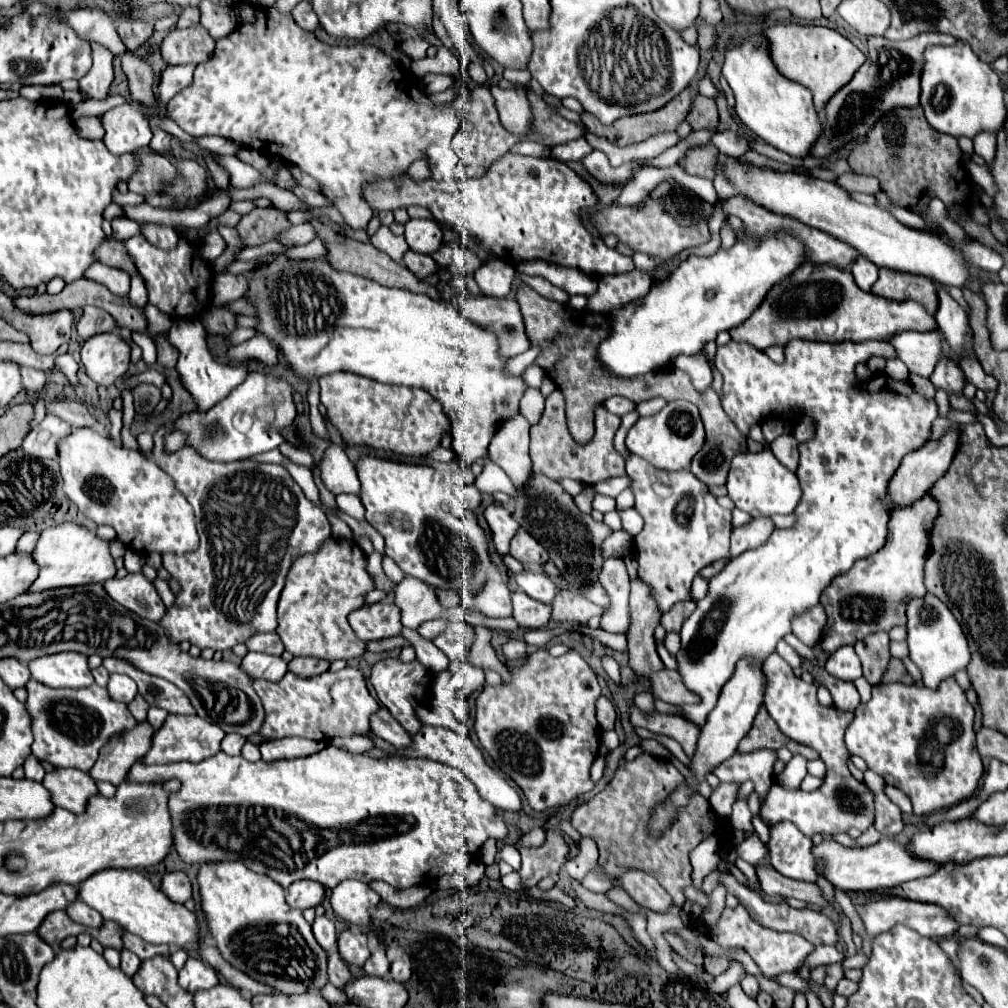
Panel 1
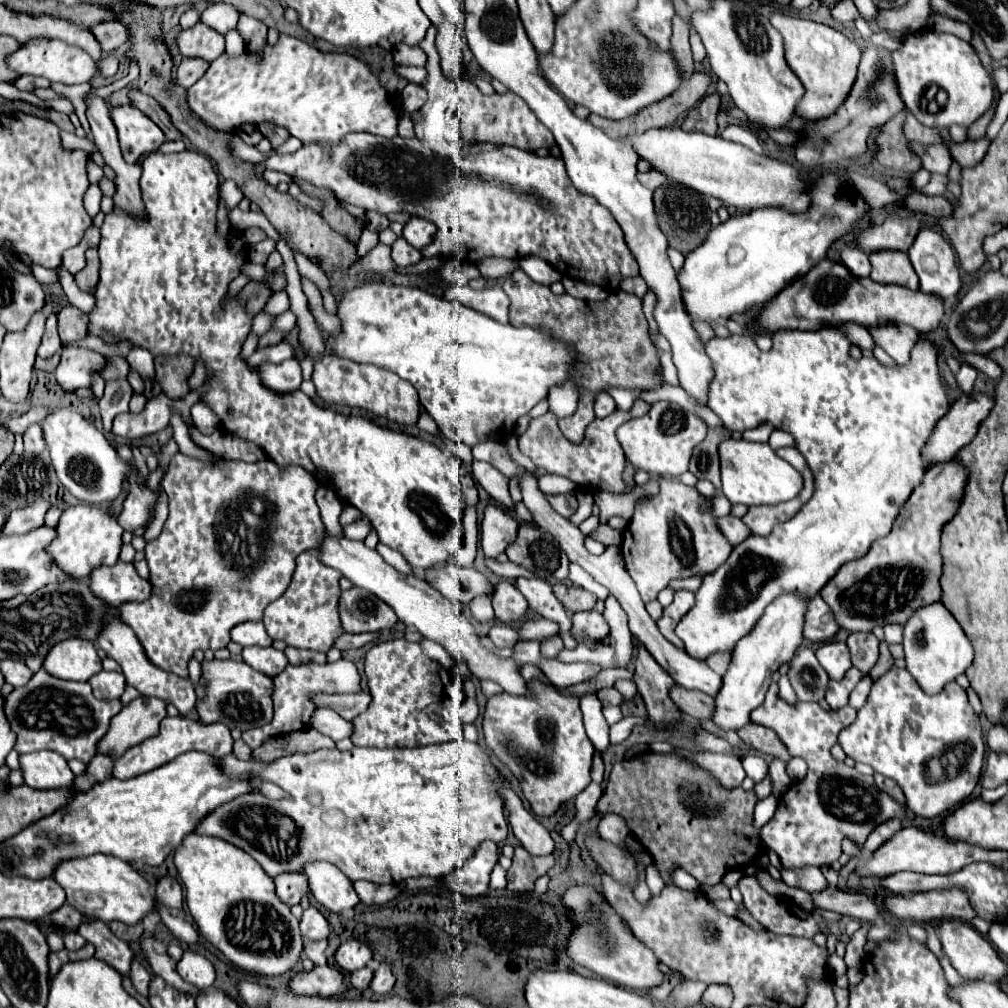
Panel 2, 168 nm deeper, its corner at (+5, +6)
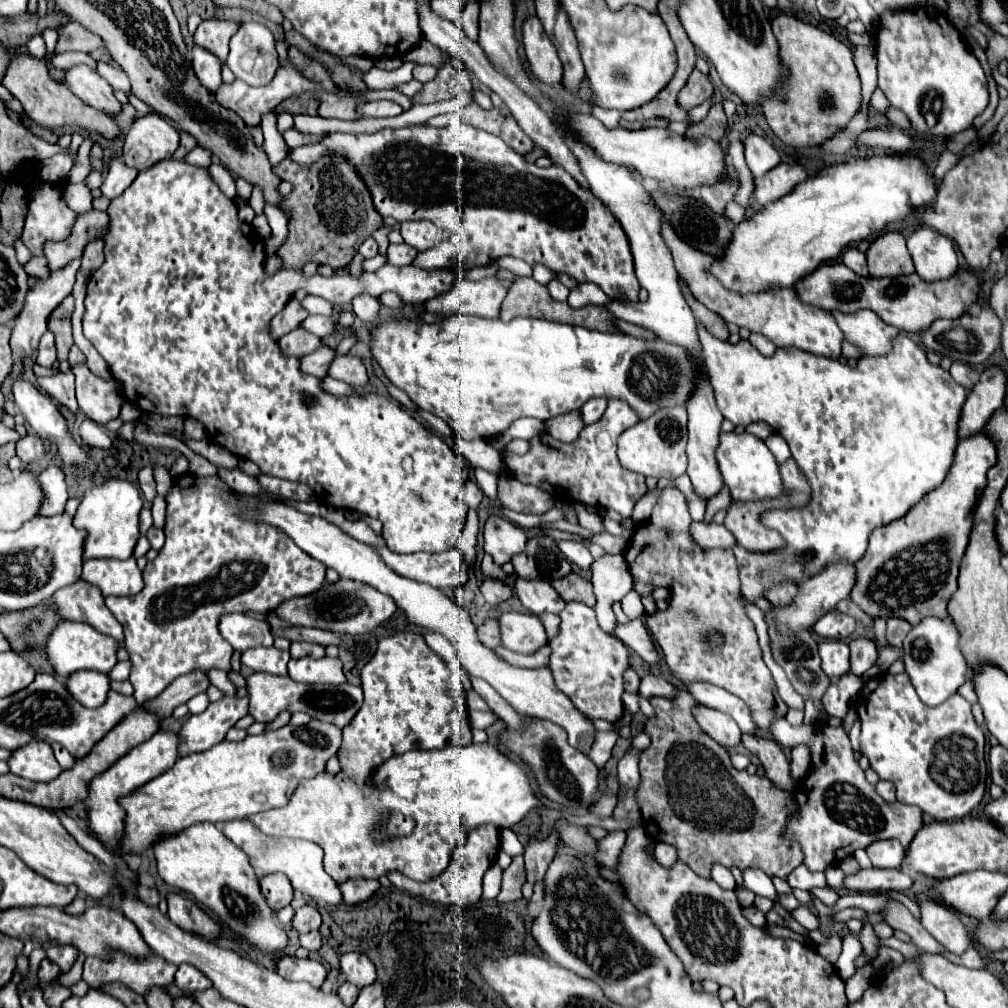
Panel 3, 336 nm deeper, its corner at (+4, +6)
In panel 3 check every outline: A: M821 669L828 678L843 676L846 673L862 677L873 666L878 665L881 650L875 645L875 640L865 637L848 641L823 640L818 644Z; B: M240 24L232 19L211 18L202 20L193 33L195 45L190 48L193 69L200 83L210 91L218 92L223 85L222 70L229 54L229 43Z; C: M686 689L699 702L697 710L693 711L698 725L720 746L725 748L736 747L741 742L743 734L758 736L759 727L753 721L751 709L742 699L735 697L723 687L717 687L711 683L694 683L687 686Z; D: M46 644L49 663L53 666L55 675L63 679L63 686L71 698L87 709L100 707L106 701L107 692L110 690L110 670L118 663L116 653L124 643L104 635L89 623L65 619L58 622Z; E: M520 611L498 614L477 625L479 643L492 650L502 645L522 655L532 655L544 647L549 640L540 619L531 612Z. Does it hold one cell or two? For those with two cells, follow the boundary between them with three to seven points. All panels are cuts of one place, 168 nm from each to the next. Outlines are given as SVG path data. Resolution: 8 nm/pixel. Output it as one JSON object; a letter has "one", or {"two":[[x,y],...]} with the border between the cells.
{"A":{"two":[[848,641],[849,657],[849,672]]},"B":{"two":[[195,44],[203,46],[224,62]]},"C":{"two":[[699,704],[725,712],[743,733]]},"D":{"two":[[108,674],[97,670],[82,669],[68,674],[63,679]]},"E":{"two":[[496,616],[498,630],[501,644]]}}

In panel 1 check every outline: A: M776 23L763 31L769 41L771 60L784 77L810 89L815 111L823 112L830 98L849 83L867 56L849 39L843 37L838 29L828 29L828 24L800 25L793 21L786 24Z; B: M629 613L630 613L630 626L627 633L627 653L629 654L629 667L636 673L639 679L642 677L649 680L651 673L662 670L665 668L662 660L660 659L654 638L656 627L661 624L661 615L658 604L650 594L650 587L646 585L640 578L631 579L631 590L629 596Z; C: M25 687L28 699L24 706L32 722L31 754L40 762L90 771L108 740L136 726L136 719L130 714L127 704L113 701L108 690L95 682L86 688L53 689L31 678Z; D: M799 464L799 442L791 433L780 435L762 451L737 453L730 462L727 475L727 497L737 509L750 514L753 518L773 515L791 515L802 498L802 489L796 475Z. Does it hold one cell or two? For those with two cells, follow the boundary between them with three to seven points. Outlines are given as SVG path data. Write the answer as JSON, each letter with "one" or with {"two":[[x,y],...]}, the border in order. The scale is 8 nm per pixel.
{"A":"one","B":"one","C":"one","D":{"two":[[767,447],[780,462],[795,472]]}}

